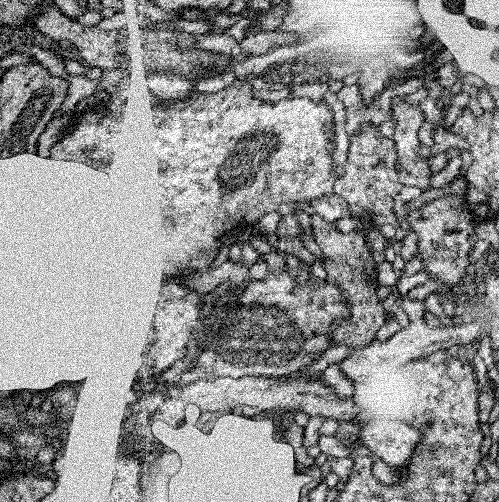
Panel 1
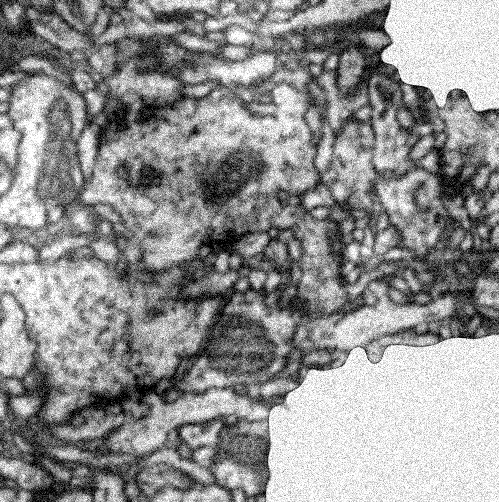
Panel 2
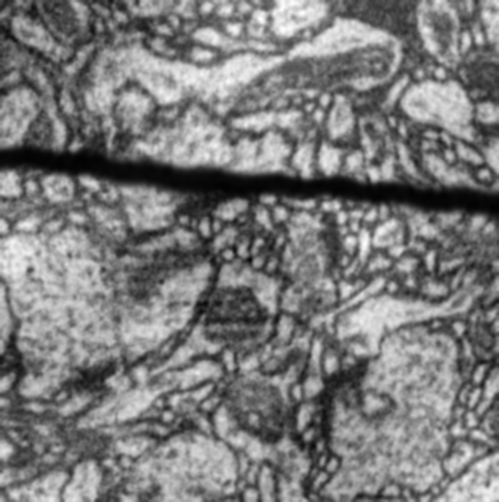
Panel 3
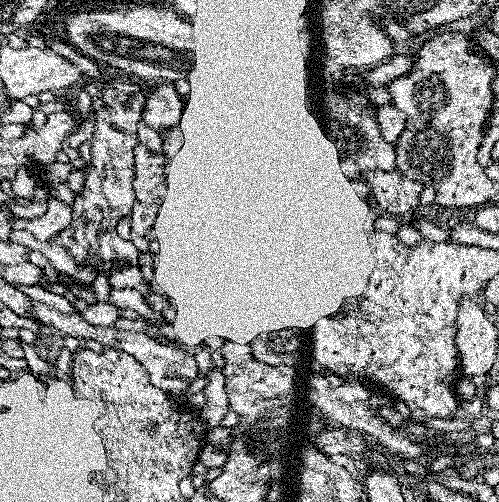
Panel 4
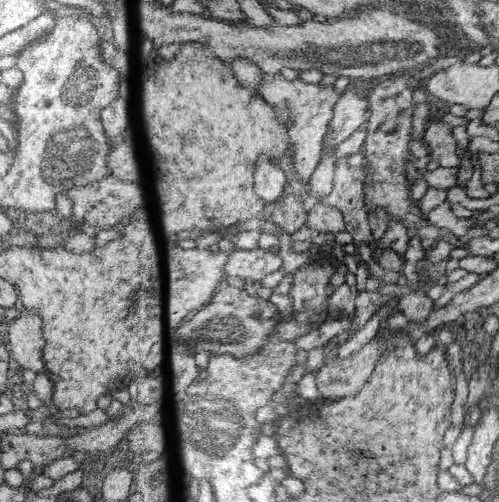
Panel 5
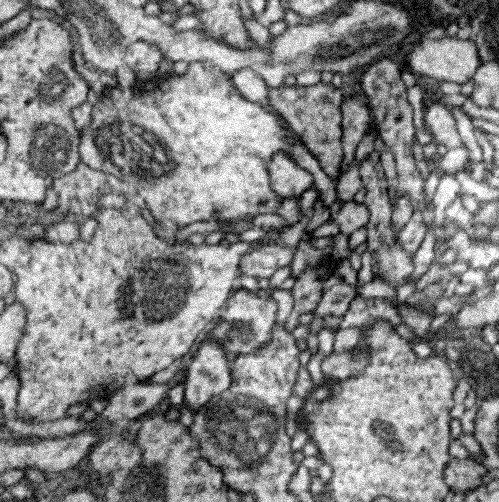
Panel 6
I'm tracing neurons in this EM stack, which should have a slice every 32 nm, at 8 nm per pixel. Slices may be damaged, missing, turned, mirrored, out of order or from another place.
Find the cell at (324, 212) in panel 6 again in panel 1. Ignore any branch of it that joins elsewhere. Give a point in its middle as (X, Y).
(217, 162)

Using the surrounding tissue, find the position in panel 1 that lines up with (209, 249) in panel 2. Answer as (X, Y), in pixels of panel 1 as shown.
(226, 235)

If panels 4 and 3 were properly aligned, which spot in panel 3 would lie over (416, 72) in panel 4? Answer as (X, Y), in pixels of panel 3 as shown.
(54, 109)

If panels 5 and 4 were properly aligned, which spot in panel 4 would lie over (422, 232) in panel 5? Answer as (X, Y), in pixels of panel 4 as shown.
(79, 234)

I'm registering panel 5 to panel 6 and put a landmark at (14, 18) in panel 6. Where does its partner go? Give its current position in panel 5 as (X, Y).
(40, 16)

